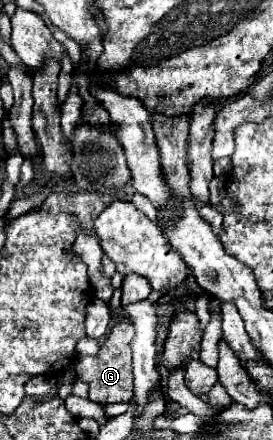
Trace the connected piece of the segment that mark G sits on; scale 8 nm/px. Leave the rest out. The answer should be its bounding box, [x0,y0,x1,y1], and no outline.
[74,319,134,405]

